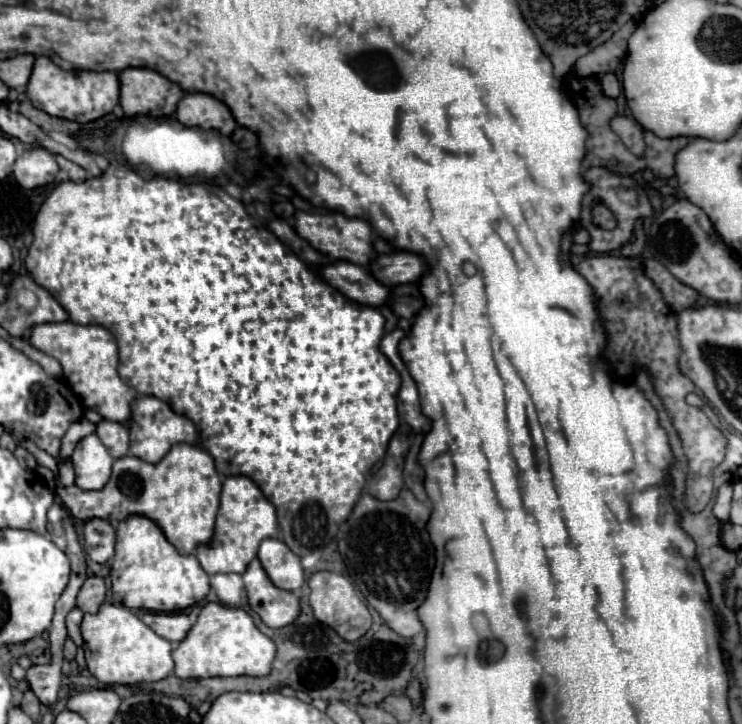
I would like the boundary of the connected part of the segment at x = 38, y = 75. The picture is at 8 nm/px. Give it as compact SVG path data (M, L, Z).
M36 57L26 93L36 109L42 109L52 117L90 123L112 113L112 109L120 103L120 77L114 71L64 71L52 59Z

